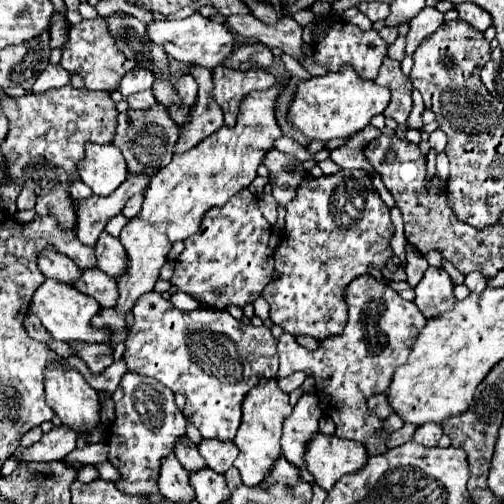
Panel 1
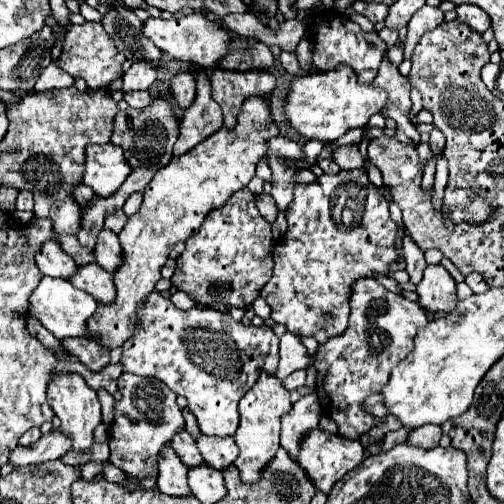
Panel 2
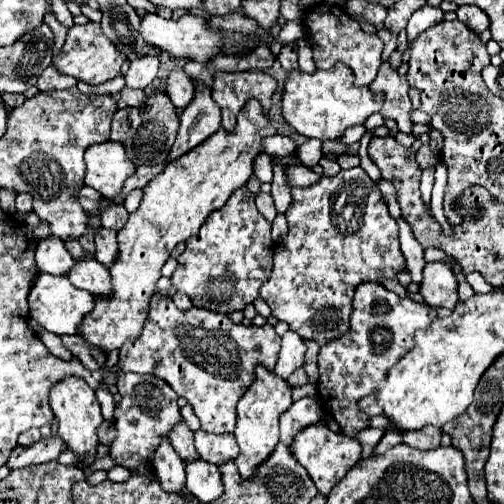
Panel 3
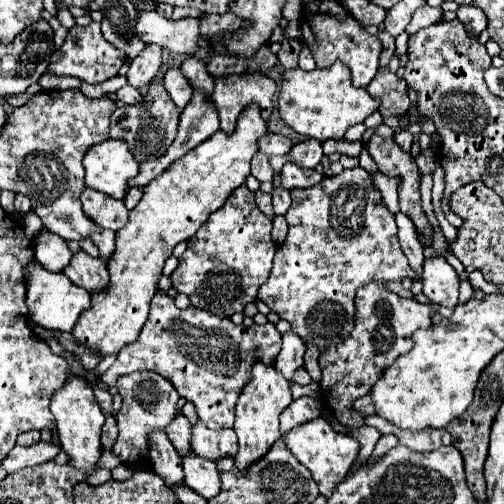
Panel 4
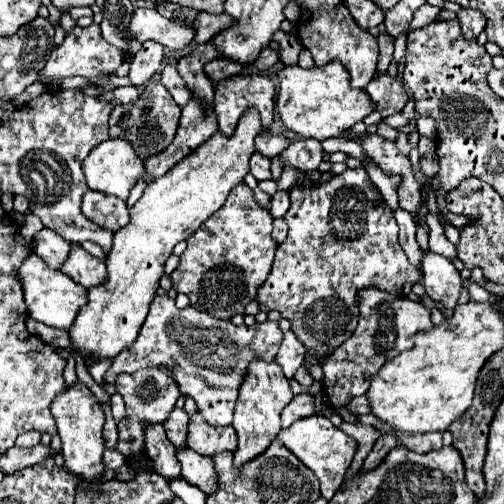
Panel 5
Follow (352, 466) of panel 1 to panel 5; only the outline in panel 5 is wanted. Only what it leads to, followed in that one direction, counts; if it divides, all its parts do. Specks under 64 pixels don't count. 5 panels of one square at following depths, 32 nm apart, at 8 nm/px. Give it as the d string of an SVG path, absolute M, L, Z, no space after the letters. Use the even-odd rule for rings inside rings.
M310 416L308 420L300 420L300 424L294 424L292 428L286 428L280 432L278 436L284 446L298 456L298 460L302 464L306 464L314 476L320 480L320 492L326 500L330 500L336 492L336 488L340 488L340 484L344 482L346 470L356 454L358 442L350 436L346 436L342 430L338 430L328 418L324 416Z

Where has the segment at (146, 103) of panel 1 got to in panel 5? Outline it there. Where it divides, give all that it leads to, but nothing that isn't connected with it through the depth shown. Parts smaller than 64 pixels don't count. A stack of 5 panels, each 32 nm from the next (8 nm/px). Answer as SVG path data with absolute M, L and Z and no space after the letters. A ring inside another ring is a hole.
M126 86L126 88L116 88L114 90L114 102L128 104L128 102L136 102L138 98L140 98L140 92L134 86Z

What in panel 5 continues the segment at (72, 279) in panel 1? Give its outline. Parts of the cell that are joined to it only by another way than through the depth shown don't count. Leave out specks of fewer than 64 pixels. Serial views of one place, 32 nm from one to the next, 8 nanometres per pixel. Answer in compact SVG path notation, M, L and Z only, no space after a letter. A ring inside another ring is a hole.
M42 228L40 232L36 232L32 240L32 248L34 248L34 254L54 270L60 270L70 254L70 244L62 236L48 232L48 228Z

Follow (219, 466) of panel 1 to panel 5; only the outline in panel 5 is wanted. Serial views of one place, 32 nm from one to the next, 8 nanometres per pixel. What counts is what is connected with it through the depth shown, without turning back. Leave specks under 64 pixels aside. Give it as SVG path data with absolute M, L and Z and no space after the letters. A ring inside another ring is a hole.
M200 414L190 420L188 446L202 456L216 456L220 452L236 452L236 430L228 428L208 428Z

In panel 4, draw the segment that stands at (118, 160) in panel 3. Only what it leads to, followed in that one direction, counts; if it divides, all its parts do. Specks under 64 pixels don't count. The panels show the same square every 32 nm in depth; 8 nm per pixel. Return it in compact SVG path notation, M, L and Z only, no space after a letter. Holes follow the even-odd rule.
M120 140L94 144L84 156L86 186L124 200L128 178L136 176L138 164Z

